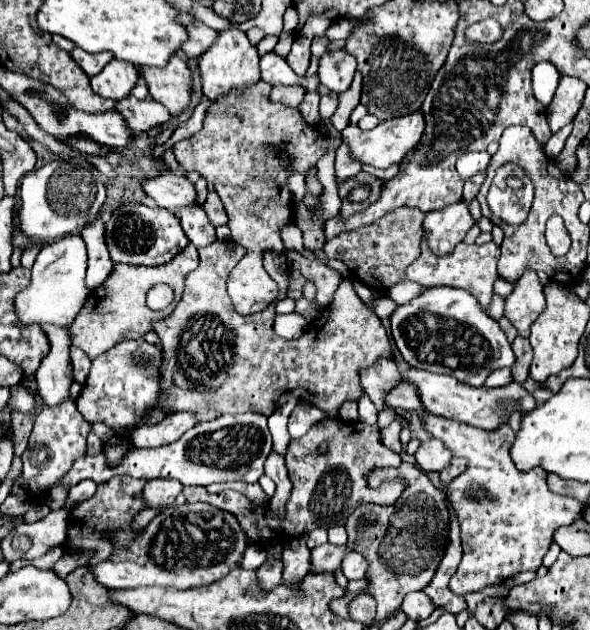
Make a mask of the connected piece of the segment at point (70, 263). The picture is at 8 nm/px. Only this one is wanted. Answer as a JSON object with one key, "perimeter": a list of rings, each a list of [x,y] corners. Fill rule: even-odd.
{"perimeter":[[[74,234],[54,244],[44,244],[40,256],[32,266],[32,280],[26,290],[16,296],[16,314],[26,324],[56,324],[68,326],[74,322],[90,290],[84,284],[86,272],[86,246],[84,240]]]}

